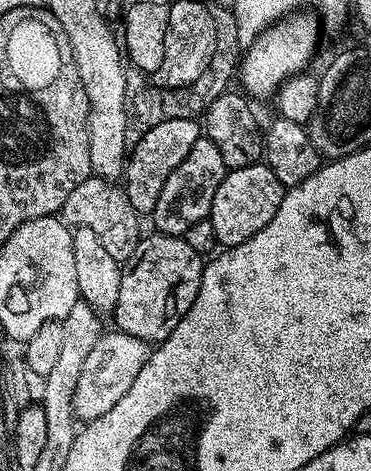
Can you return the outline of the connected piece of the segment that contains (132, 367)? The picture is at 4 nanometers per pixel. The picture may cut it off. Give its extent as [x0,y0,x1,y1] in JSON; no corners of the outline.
[74,330,150,422]

